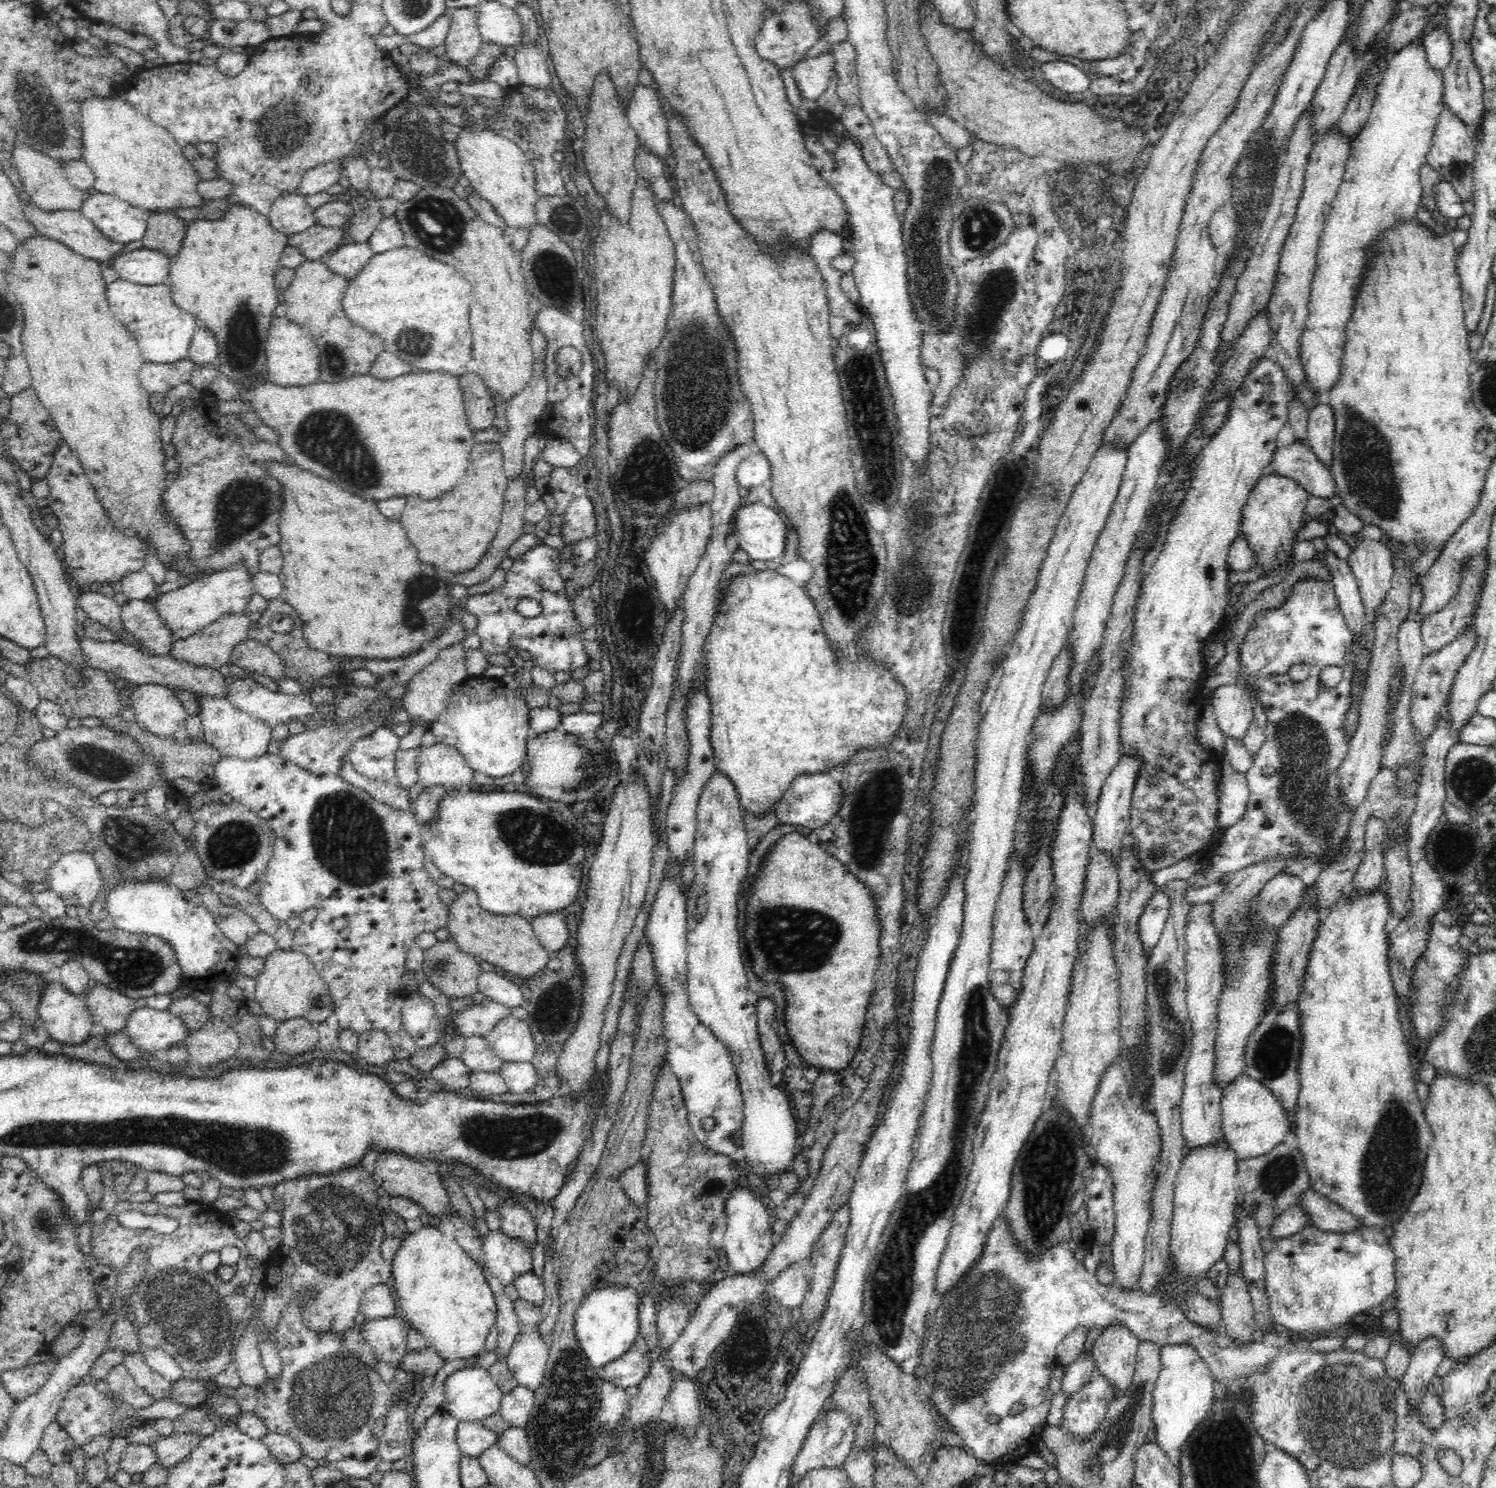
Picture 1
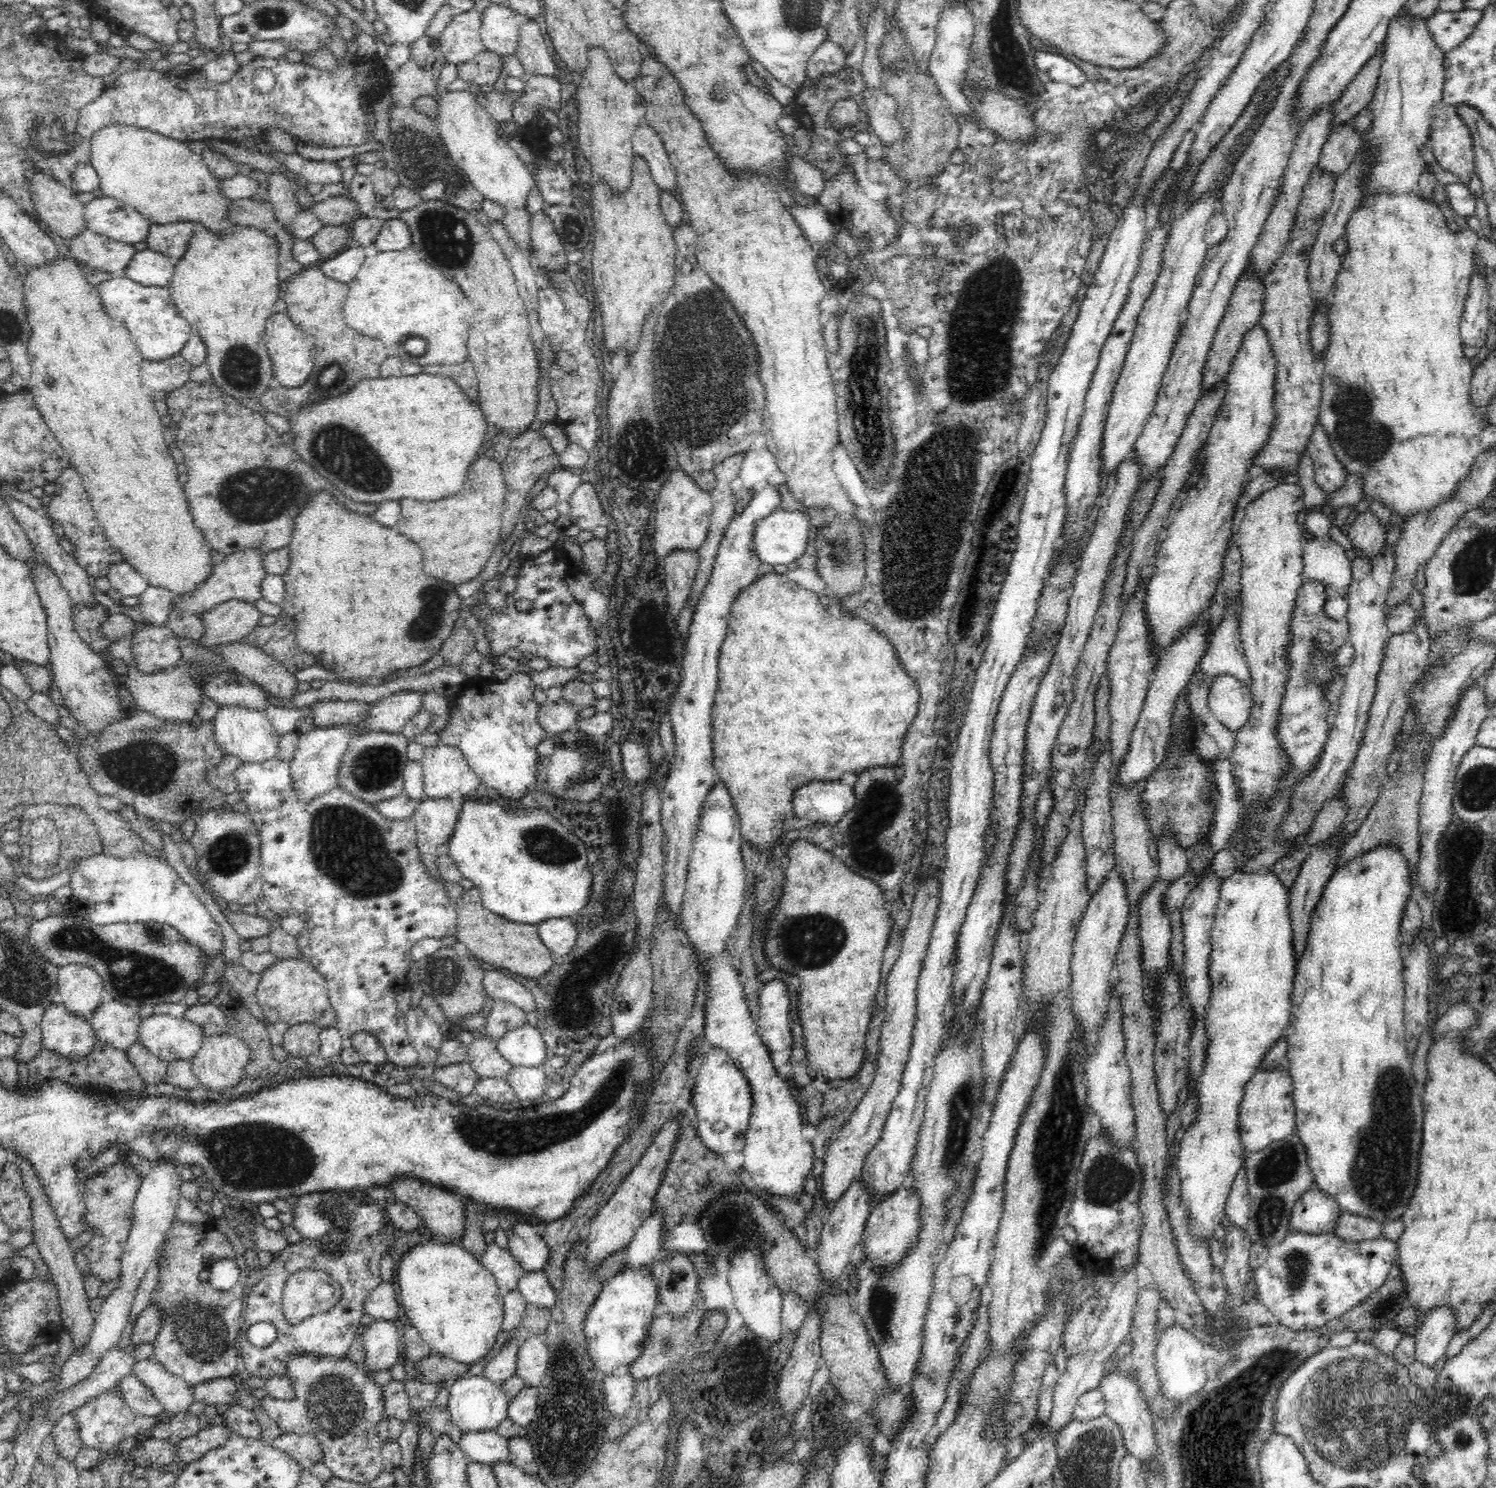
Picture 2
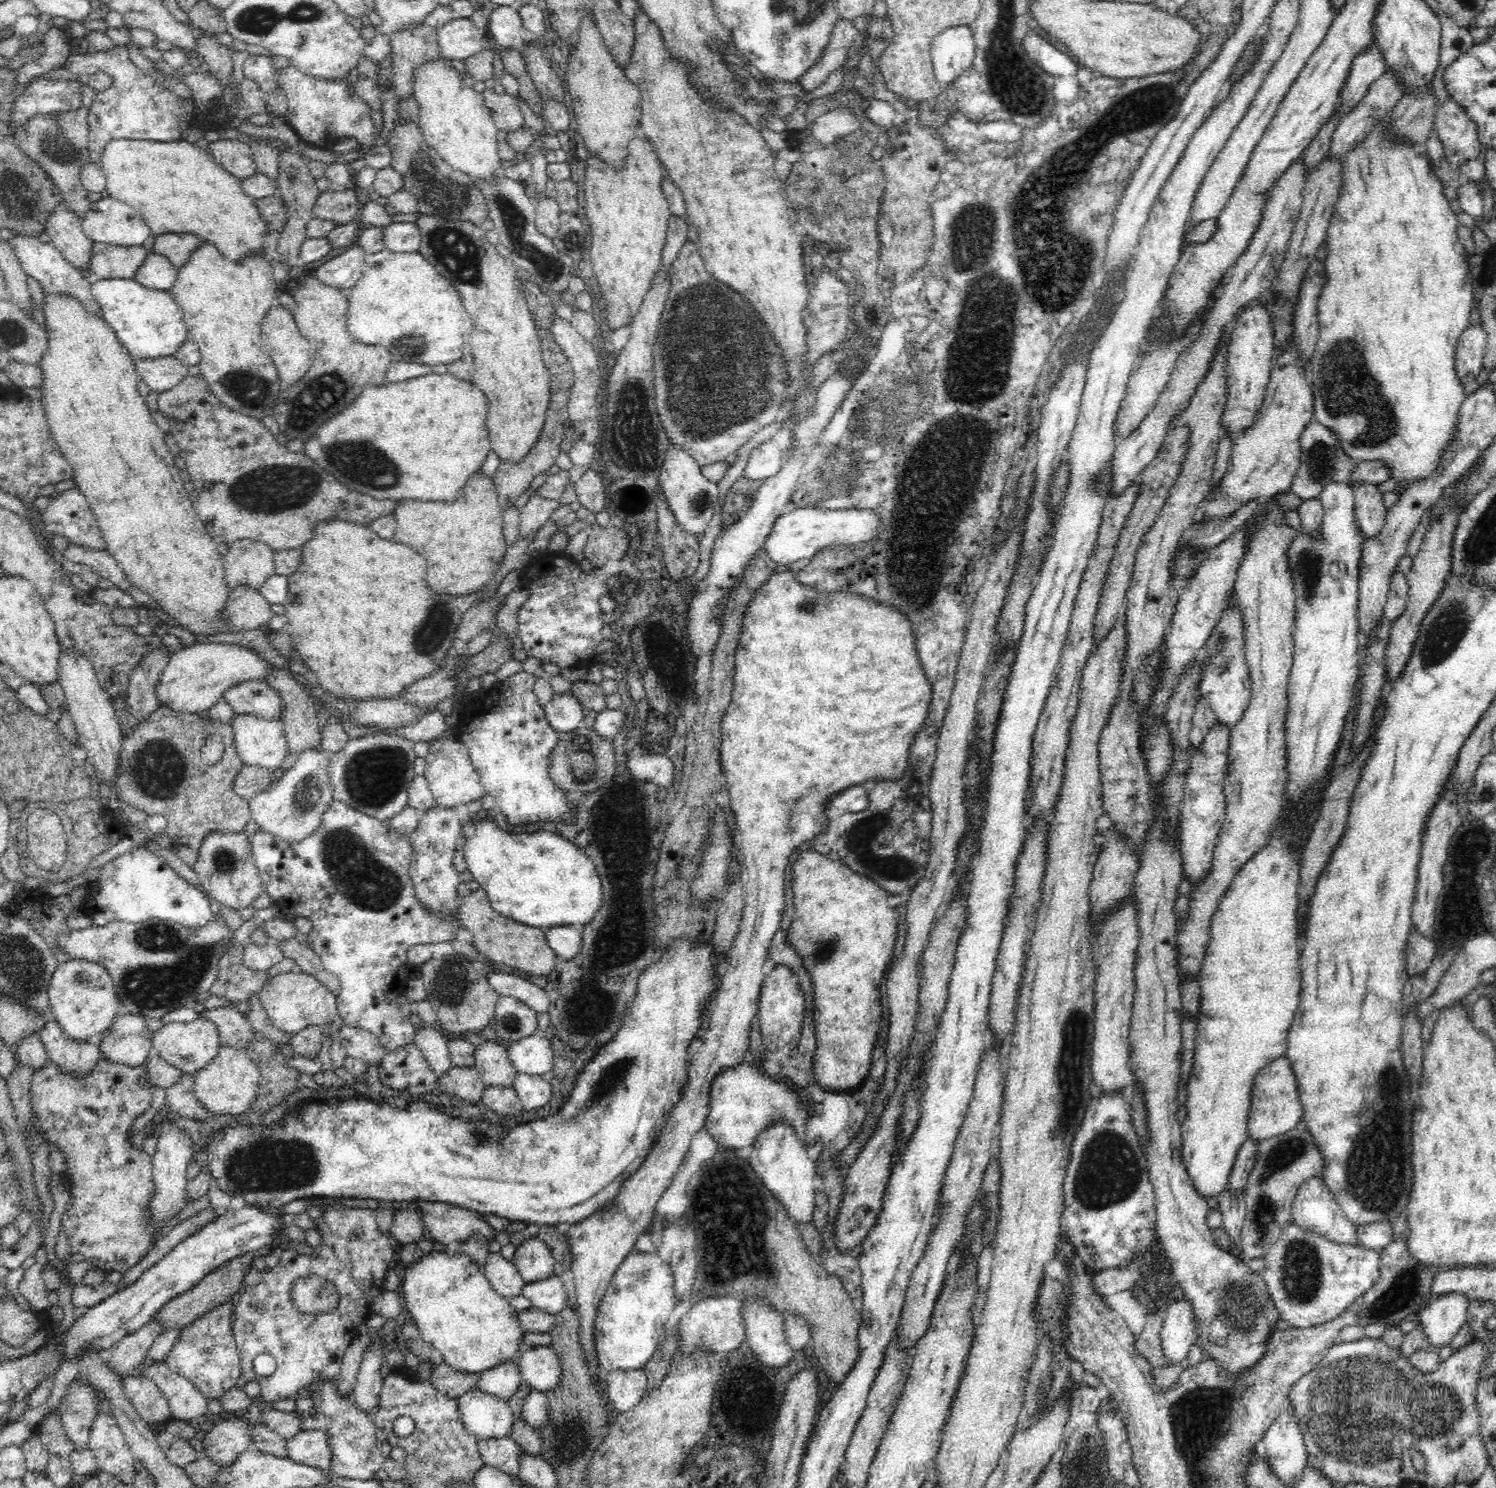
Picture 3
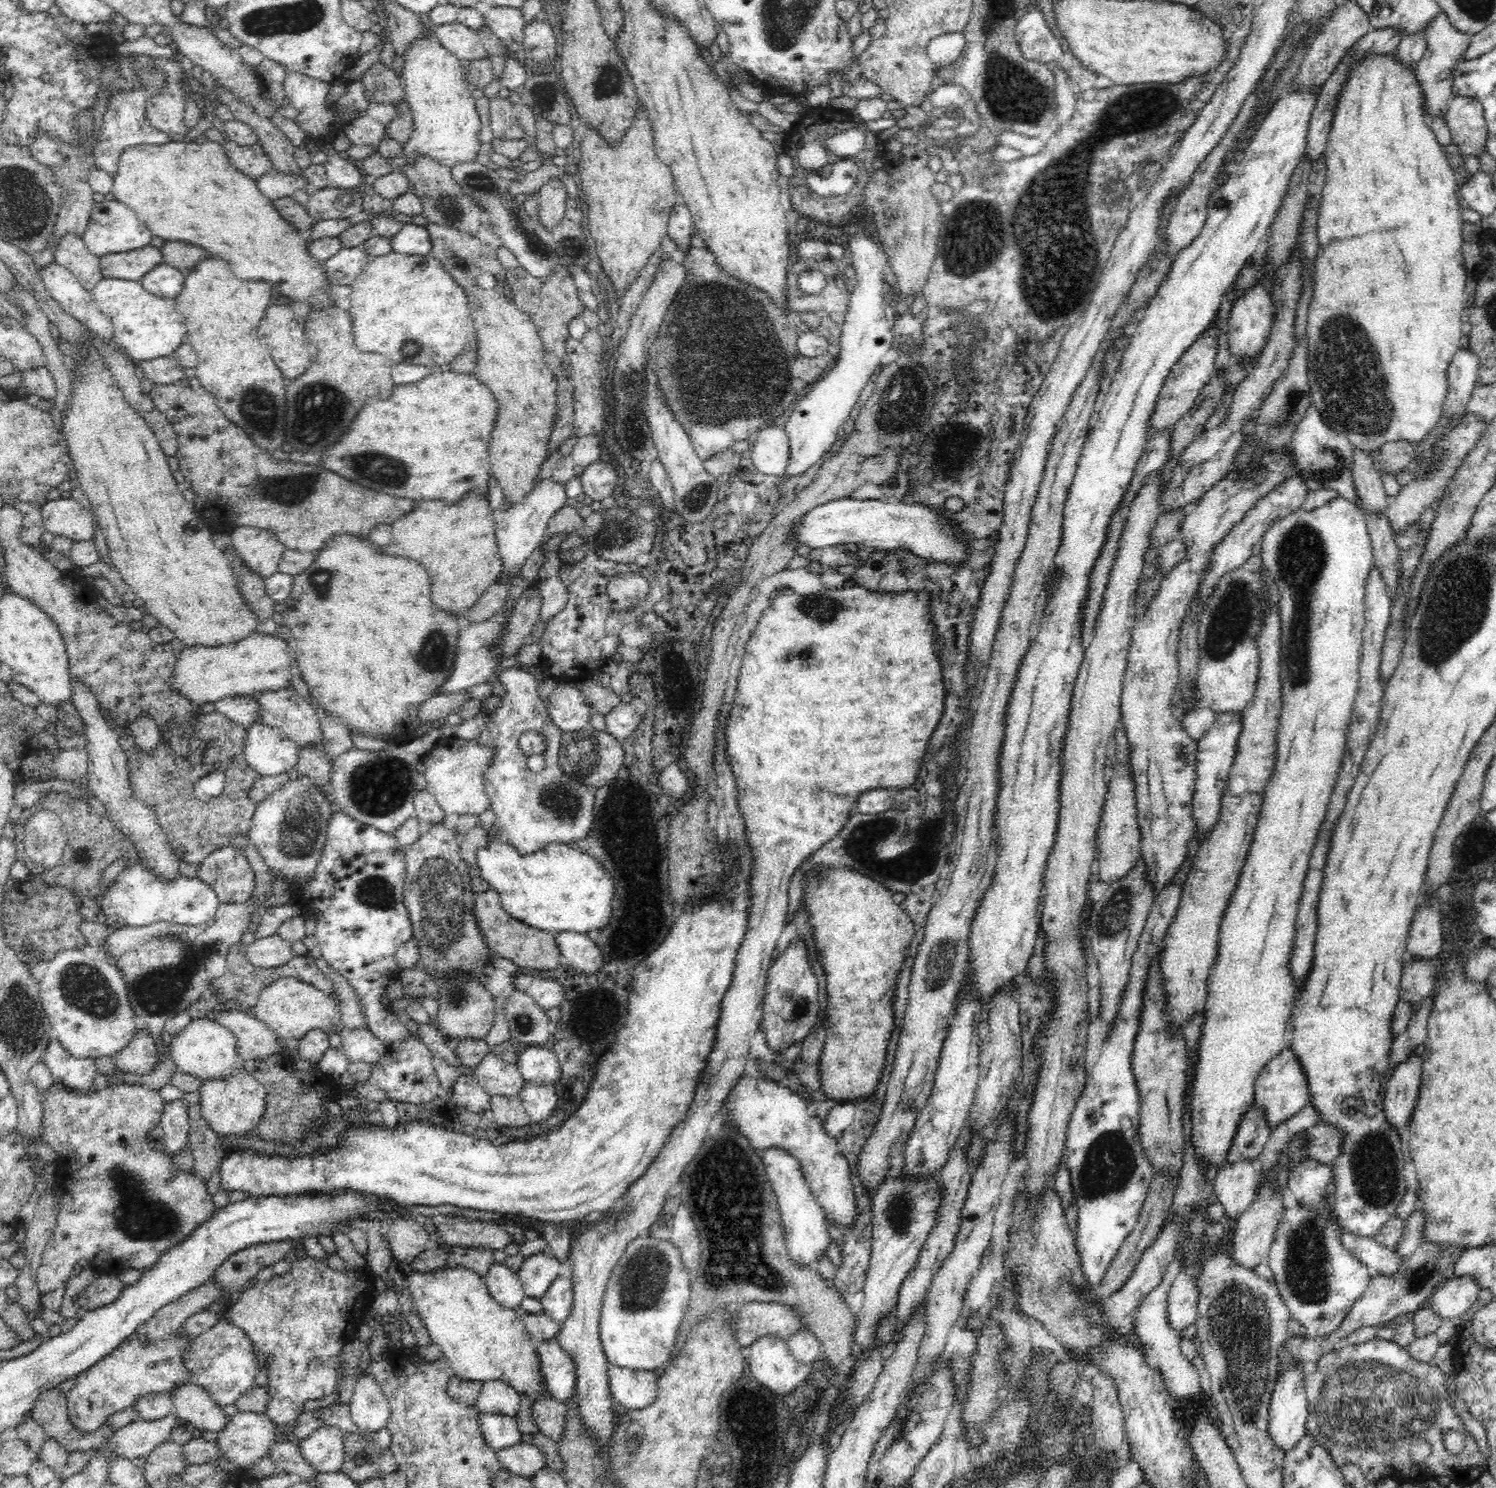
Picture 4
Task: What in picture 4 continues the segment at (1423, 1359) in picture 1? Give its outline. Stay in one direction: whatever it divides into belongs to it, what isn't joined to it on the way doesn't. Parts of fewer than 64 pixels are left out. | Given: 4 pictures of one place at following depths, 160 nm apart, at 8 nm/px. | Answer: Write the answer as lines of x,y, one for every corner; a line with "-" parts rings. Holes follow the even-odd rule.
1454,1277
1446,1281
1430,1296
1426,1304
1444,1320
1460,1321
1475,1302
1480,1285
1474,1277

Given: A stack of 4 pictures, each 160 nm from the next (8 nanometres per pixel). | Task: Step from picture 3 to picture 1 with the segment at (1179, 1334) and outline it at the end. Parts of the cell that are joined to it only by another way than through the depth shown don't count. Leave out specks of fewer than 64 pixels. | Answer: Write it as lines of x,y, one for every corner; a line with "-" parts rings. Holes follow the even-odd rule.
1170,1344
1160,1350
1161,1371
1154,1390
1151,1420
1154,1422
1155,1442
1171,1457
1178,1467
1180,1457
1184,1456
1188,1438
1200,1422
1208,1418
1208,1412
1216,1401
1214,1396
1213,1373
1190,1345

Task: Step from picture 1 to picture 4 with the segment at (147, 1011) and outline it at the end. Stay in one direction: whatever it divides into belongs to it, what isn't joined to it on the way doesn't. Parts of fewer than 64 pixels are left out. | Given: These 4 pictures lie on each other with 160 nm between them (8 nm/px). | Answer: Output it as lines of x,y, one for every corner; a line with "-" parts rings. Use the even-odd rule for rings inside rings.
202,1016
189,1022
171,1038
170,1056
178,1071
200,1079
221,1079
233,1075
238,1063
236,1037
231,1030

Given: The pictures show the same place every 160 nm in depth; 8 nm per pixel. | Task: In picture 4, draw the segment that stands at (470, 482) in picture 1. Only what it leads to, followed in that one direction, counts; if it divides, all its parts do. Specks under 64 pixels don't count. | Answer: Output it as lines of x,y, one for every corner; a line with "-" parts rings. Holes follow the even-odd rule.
469,490
458,502
448,505
444,501
416,501
414,510
402,514
392,524
393,538
390,544
378,547
378,550
390,556
404,556
426,566
432,582
432,602
448,613
463,616
482,593
491,585
502,572
502,559
498,550
496,538
496,521
492,514
489,499
486,495

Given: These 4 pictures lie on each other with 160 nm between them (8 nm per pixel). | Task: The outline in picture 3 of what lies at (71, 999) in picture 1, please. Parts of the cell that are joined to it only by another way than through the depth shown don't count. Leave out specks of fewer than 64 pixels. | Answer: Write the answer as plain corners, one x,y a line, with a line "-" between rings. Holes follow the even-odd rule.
52,1017
45,1022
39,1035
49,1060
74,1077
80,1078
91,1073
100,1058
99,1045
88,1041
72,1041

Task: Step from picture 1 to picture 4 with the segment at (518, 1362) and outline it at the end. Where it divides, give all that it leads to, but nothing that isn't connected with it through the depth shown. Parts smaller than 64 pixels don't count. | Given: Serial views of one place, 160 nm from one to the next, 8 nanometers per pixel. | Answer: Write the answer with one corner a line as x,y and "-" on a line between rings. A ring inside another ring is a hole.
555,1338
545,1341
537,1352
545,1389
556,1400
565,1402
576,1391
574,1385
576,1365

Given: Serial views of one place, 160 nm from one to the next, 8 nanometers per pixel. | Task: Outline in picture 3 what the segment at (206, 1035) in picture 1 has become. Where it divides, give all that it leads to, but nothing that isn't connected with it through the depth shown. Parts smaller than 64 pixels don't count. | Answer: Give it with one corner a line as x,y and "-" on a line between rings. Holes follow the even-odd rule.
220,1045
216,1056
194,1076
194,1090
198,1100
212,1115
240,1116
251,1108
259,1089
259,1070
246,1049

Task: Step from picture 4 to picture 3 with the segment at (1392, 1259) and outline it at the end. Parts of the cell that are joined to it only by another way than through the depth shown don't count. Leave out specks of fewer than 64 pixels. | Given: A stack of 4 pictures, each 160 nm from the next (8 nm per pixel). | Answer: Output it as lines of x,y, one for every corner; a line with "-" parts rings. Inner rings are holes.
1314,1176
1300,1184
1291,1209
1291,1219
1294,1225
1336,1244
1350,1244
1364,1248
1358,1245
1358,1226
1345,1218
1344,1212
1339,1208
1334,1195
1321,1177

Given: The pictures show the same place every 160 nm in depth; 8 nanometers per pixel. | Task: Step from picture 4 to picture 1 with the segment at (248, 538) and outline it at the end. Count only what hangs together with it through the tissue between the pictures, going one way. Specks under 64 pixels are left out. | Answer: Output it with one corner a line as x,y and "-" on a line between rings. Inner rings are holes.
236,564
161,594
155,602
155,607
175,638
183,639
216,622
218,618
224,617
224,614
244,613
254,592
255,586
247,566

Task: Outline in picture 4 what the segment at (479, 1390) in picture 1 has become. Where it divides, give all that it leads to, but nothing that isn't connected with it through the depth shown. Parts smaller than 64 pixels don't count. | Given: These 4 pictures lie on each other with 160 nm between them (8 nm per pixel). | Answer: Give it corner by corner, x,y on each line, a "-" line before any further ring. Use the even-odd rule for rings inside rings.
480,1412
479,1427
484,1440
495,1451
522,1442
523,1434
518,1429
513,1416

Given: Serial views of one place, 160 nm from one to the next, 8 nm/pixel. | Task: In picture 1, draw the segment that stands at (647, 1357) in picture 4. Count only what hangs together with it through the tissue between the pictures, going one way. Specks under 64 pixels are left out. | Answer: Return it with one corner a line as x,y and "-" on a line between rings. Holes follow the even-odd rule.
613,1285
594,1290
580,1303
574,1315
574,1326
581,1350
585,1358
597,1371
610,1362
624,1356
632,1348
639,1334
639,1300
642,1294
626,1285

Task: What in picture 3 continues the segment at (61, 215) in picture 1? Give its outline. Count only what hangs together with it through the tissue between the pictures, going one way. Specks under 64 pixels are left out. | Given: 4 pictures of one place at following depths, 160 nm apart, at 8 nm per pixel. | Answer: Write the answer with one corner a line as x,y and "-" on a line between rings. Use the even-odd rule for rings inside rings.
92,243
89,270
96,279
134,279
148,254
143,246
112,246

